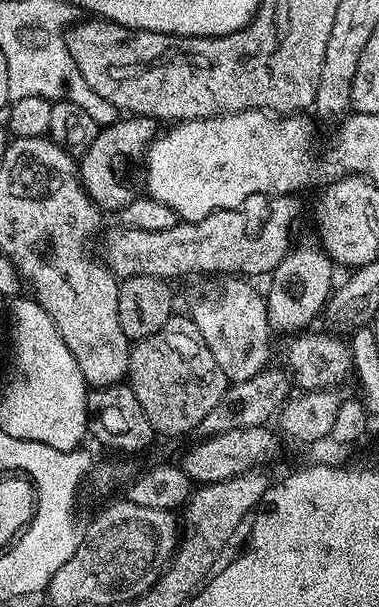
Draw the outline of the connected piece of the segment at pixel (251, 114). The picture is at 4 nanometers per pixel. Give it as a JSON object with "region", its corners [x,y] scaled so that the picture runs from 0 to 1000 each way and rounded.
{"region":[[[694,180],[668,183],[620,183],[612,189],[565,189],[557,196],[496,196],[459,204],[454,216],[441,216],[417,224],[388,249],[383,264],[383,315],[391,323],[459,344],[464,356],[485,367],[530,364],[530,357],[551,357],[551,351],[573,351],[594,344],[636,341],[657,325],[670,321],[778,321],[797,308],[821,308],[842,295],[852,282],[852,269],[831,250],[831,209],[815,198],[799,196],[797,188],[768,186],[755,193],[710,193]]]}

